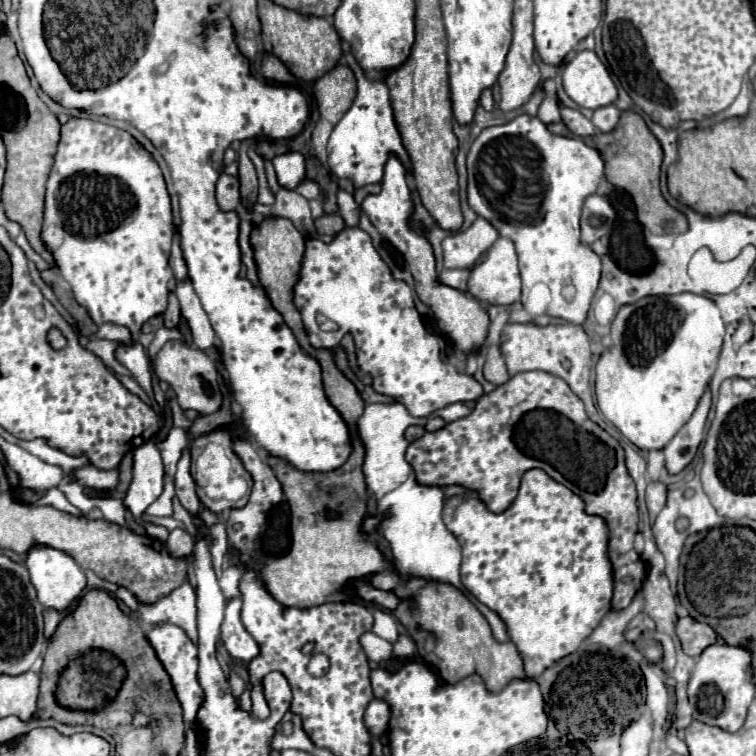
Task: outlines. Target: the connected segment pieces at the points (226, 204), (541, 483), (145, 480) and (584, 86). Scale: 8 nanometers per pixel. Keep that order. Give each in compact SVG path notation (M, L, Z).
M220 174L216 182L216 200L222 210L234 210L240 202L240 188L238 188L238 178Z
M532 468L532 470L526 470L524 476L522 476L522 482L520 482L520 488L518 488L518 496L516 500L512 502L510 508L506 508L504 512L496 514L496 512L490 512L486 508L486 504L480 500L480 498L470 498L470 500L464 500L460 502L458 498L450 498L446 504L452 504L452 510L446 512L444 516L444 522L446 522L446 528L456 536L456 540L460 542L462 546L462 584L482 602L486 604L488 608L492 608L494 612L500 614L500 618L504 620L504 624L508 624L508 634L510 634L510 640L516 644L522 660L524 660L524 670L528 674L528 678L538 678L546 668L552 668L560 658L572 654L578 650L578 646L582 644L584 638L588 638L592 634L592 630L600 624L600 620L604 618L604 614L610 610L610 600L612 600L612 590L614 590L614 580L612 580L612 564L610 564L610 558L608 558L608 526L606 526L606 520L600 518L600 516L592 516L584 510L584 500L574 494L570 488L566 488L564 484L556 482L554 478L550 478L544 470L540 468Z
M154 442L142 444L134 452L134 476L126 492L124 504L130 508L134 518L140 522L146 508L162 494L164 488L164 466L160 452Z
M592 50L578 52L572 62L564 66L562 74L566 94L582 108L608 106L618 98L616 84L608 68Z

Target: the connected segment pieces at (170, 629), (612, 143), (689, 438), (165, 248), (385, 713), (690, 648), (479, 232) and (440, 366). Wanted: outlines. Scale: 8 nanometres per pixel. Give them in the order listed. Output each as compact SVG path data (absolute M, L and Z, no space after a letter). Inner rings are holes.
M160 624L156 626L152 632L148 632L148 640L150 644L154 646L160 662L164 664L166 672L170 674L172 678L172 684L174 684L174 690L176 690L176 696L182 704L182 710L184 710L184 720L186 724L194 730L196 734L196 748L200 750L202 748L202 742L204 742L204 732L200 730L198 726L198 710L202 706L202 700L204 700L204 690L196 678L196 670L198 670L198 652L196 652L196 646L188 640L188 636L184 636L184 632L180 632L180 628L176 628L174 624Z
M626 110L622 112L620 122L612 132L608 134L598 132L596 136L586 138L584 142L600 152L608 182L612 182L616 188L626 190L632 196L636 204L638 220L646 230L654 234L682 234L688 230L688 218L676 208L672 208L660 192L660 166L662 166L664 154L662 154L660 142L650 132L650 128L646 126L640 114Z
M706 390L702 394L692 418L680 428L680 432L662 450L666 456L666 468L670 470L670 474L678 474L694 458L694 454L704 438L704 426L706 426L706 416L708 416L710 404L712 404L712 396L710 396L710 390Z
M70 118L62 126L62 136L56 152L56 160L46 184L46 210L42 242L52 252L56 266L60 268L64 280L70 284L74 298L86 308L94 324L112 322L126 326L132 334L130 344L120 344L116 348L116 360L124 364L136 382L150 396L153 409L159 413L159 406L152 390L152 370L142 344L138 342L140 328L152 316L166 310L168 302L168 280L172 270L168 266L170 244L172 244L172 208L166 182L162 178L160 166L150 156L150 152L136 142L128 132L84 118Z
M372 700L366 708L366 714L364 714L364 724L368 728L368 732L378 738L386 732L388 728L388 720L390 720L390 708L384 700Z
M684 618L684 628L678 628L676 634L682 642L682 650L692 658L700 656L704 648L718 640L718 634L708 624L696 622L694 618Z
M478 218L466 232L462 230L456 234L448 234L442 242L444 266L458 270L474 268L496 238L496 228L484 218Z
M344 228L330 244L308 240L304 268L294 288L294 304L302 314L304 328L314 348L336 348L346 332L354 336L358 364L372 376L376 392L400 400L412 416L430 416L432 412L454 404L478 400L484 390L466 374L440 360L440 348L426 332L416 312L412 290L406 282L394 280L388 266L372 246L370 236L360 228ZM322 314L336 322L338 330L320 330L316 316Z

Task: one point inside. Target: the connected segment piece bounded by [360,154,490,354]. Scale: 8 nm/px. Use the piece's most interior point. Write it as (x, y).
(465, 321)

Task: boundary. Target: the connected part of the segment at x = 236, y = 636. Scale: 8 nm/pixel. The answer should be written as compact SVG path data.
M240 598L228 600L220 636L222 636L222 644L224 644L226 652L228 652L232 658L248 664L248 662L252 662L252 660L258 656L260 648L258 648L256 640L254 640L254 638L246 632L246 628L242 626L240 610L242 610L242 600L240 600Z

